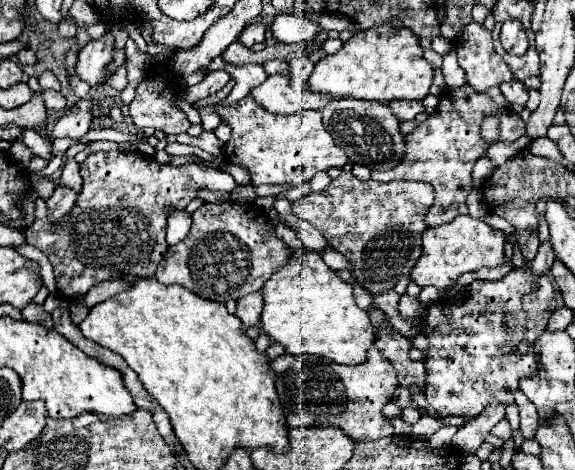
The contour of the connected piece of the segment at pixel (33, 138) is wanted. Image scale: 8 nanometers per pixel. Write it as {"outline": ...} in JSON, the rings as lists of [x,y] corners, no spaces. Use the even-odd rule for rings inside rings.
{"outline":[[[24,128],[22,130],[22,138],[20,138],[36,156],[42,156],[42,158],[50,158],[50,152],[52,152],[52,140],[48,138],[42,138],[38,132],[30,130],[30,128]]]}

